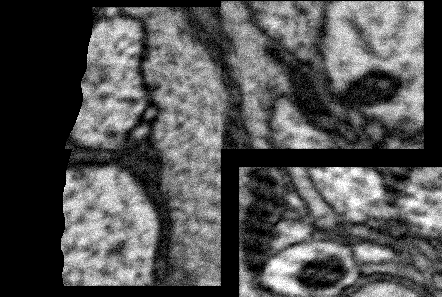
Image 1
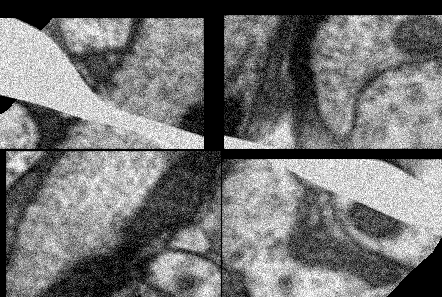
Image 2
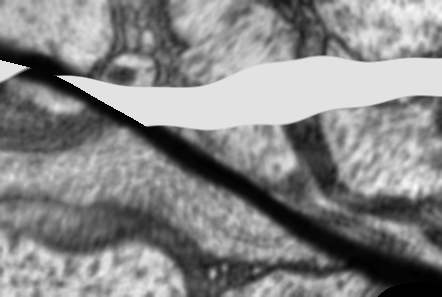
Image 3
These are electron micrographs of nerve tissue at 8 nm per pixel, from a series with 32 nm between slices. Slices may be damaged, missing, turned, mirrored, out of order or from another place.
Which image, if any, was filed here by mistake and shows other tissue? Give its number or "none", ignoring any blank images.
none

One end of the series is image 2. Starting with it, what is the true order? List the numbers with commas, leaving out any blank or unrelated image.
2, 3, 1

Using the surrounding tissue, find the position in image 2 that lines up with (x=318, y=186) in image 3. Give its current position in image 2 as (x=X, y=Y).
(x=291, y=79)

